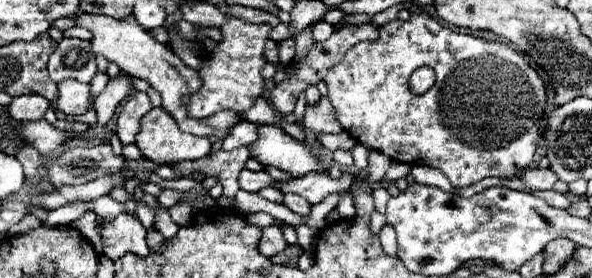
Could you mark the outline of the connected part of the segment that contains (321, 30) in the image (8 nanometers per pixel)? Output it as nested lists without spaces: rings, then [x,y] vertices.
[[[323,20],[317,22],[317,24],[311,24],[307,30],[313,34],[313,40],[317,40],[317,42],[323,42],[323,40],[327,40],[333,34],[333,26],[323,22]]]

